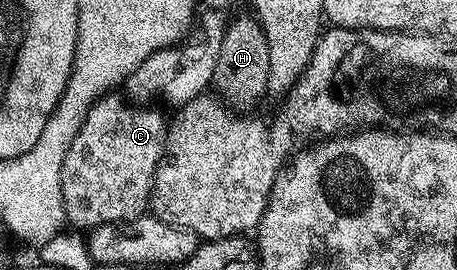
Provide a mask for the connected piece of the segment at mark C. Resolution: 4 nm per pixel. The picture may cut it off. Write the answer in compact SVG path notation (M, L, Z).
M104 94L90 108L87 120L83 120L83 128L79 128L79 136L71 140L67 160L63 160L63 204L70 227L92 228L112 222L129 222L133 218L142 217L150 209L153 178L167 150L167 118L159 111L148 110L145 106L128 106L118 94Z

